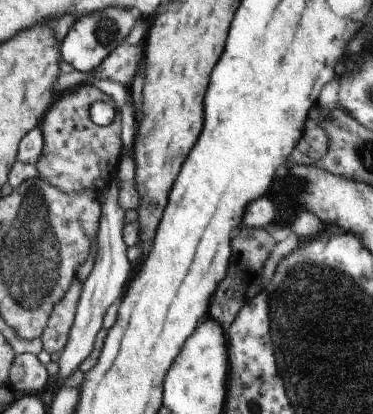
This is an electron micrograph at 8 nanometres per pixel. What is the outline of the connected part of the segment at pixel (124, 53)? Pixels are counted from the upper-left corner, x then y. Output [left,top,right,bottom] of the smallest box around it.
[91,42,143,86]

